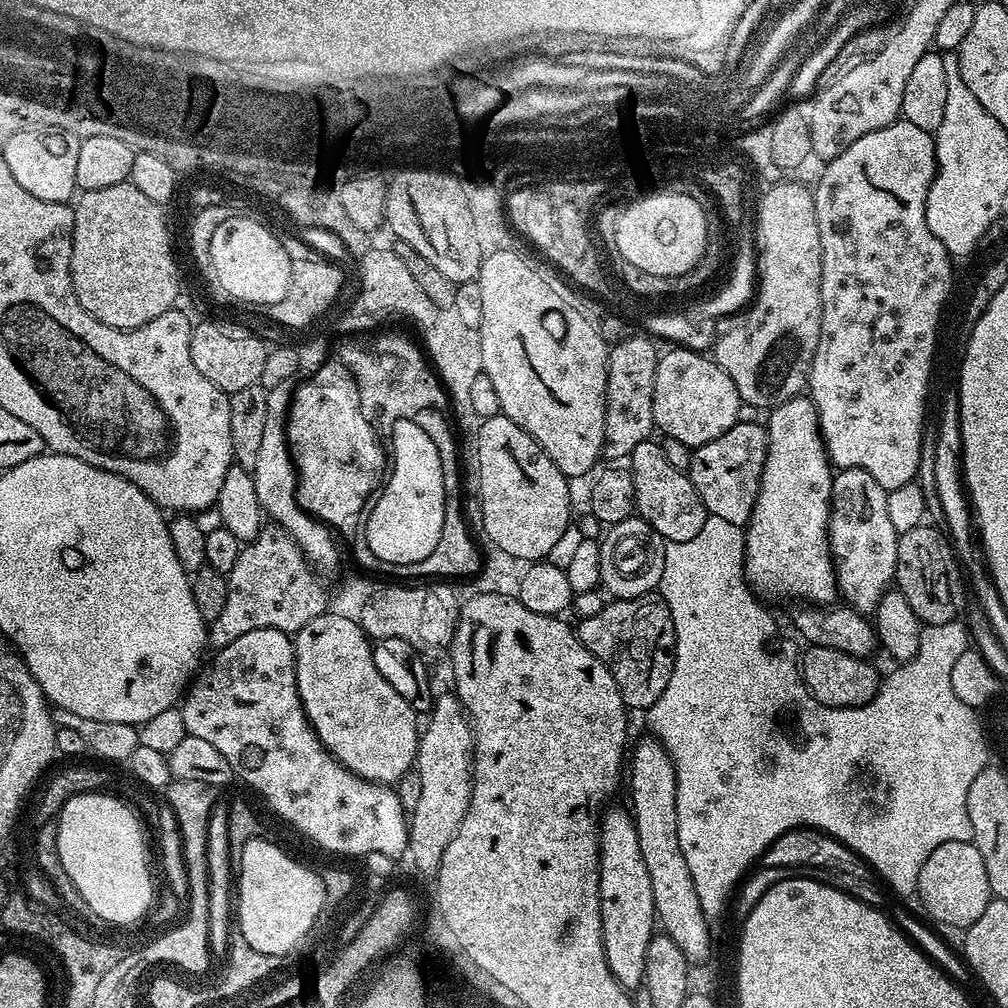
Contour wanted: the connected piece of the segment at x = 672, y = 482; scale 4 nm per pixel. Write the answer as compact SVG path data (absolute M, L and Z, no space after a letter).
M649 438L634 446L630 457L630 471L634 478L636 512L668 542L687 542L702 530L702 522L709 516L698 490L690 482L687 471L670 466L663 443Z

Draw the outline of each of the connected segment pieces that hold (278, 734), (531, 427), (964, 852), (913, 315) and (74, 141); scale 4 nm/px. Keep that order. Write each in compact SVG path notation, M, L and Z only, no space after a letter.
M273 628L250 630L250 634L242 634L242 638L234 638L234 642L230 642L225 648L219 649L215 655L216 657L213 658L212 665L209 668L204 666L197 671L182 700L180 713L186 722L186 730L189 736L211 742L225 756L226 762L230 762L233 773L239 779L241 776L286 823L293 824L306 839L313 840L318 847L325 848L328 852L337 852L340 856L360 856L360 858L366 858L370 854L386 854L393 858L399 858L400 855L403 857L408 851L409 817L404 811L400 797L396 795L389 785L376 784L373 780L363 780L361 776L355 776L349 768L339 764L324 749L324 744L316 737L316 732L313 730L308 716L304 713L304 707L300 701L298 686L296 685L296 650L293 637L289 633L282 630L274 630Z
M504 246L501 247L499 252L487 253L484 261L480 263L478 283L482 290L482 322L480 323L478 331L481 340L481 366L484 373L490 378L490 382L494 382L494 390L498 393L501 413L512 419L518 426L522 426L522 430L526 430L526 434L533 436L538 442L538 446L542 446L542 450L550 458L550 462L554 462L554 466L558 466L558 470L562 470L564 476L569 478L584 476L588 471L591 473L593 469L601 463L599 460L602 460L602 453L604 450L604 431L606 430L606 386L608 385L608 350L610 345L604 340L599 327L597 327L593 321L591 324L591 322L579 312L580 308L577 307L577 305L570 305L564 302L558 298L557 294L554 294L554 292L550 290L550 286L542 280L539 274L539 267L537 267L536 264L527 264L518 253L511 252L509 248L508 246Z
M946 842L938 846L926 858L920 871L916 887L918 900L940 924L967 930L986 910L989 900L993 899L990 882L986 878L986 862L978 854L976 845L971 842Z
M900 118L897 119L896 123L886 126L882 130L874 130L870 134L862 134L862 138L858 138L858 142L846 146L839 156L835 156L833 160L827 161L823 167L824 173L821 174L820 181L817 182L816 188L814 187L812 192L814 210L818 218L818 234L822 238L822 286L820 287L822 290L822 326L820 327L818 346L814 350L814 358L808 371L806 392L812 401L812 405L816 408L818 422L820 423L820 435L824 437L824 448L828 451L828 458L832 461L833 465L837 469L861 468L866 470L866 474L870 474L870 478L874 478L874 482L878 482L878 486L882 486L889 492L890 490L898 490L898 486L911 484L916 479L918 458L920 457L920 447L922 446L922 434L924 433L924 425L926 423L924 407L928 404L928 379L932 376L932 355L936 352L936 331L940 328L940 311L943 310L944 303L947 302L948 295L952 292L953 257L948 255L946 246L942 246L942 242L938 238L934 238L934 234L930 234L930 226L926 226L926 198L928 197L928 188L932 184L932 179L936 176L936 142L933 133L914 126L909 120Z
M34 128L22 130L11 135L2 151L6 166L10 166L10 174L14 174L14 182L22 186L22 190L30 190L34 198L42 198L42 202L58 202L63 204L77 195L76 163L78 162L78 146L81 140L72 133L62 129Z

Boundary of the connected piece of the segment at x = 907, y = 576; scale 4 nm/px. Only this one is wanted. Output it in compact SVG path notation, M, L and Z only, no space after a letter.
M922 523L914 530L899 533L895 587L904 595L906 602L910 602L910 610L914 610L921 625L960 620L964 592L966 596L966 580L961 565L949 537L941 529L940 533L938 529L928 527L927 523Z

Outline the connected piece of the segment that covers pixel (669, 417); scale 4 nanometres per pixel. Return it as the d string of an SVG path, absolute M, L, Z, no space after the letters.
M672 346L668 353L661 355L656 362L654 374L654 425L661 428L664 436L682 442L688 448L697 448L706 442L714 442L718 434L726 434L730 426L737 424L738 408L742 403L730 374L722 370L711 355L691 352L688 346Z

